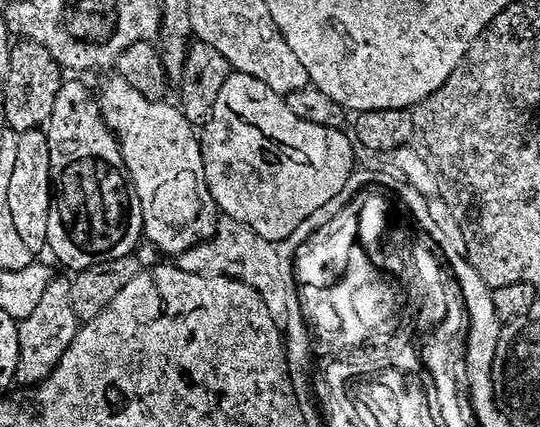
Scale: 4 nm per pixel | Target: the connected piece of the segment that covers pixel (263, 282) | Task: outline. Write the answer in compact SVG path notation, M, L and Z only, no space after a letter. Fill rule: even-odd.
M221 215L217 219L217 229L209 240L202 245L193 245L184 249L182 253L176 254L175 263L183 271L191 271L195 275L204 277L227 277L230 281L242 281L247 283L267 303L267 311L271 311L271 319L284 323L287 319L287 290L283 284L283 274L279 267L279 248L274 242L263 239L263 235L255 235L247 223L239 223L239 219Z

